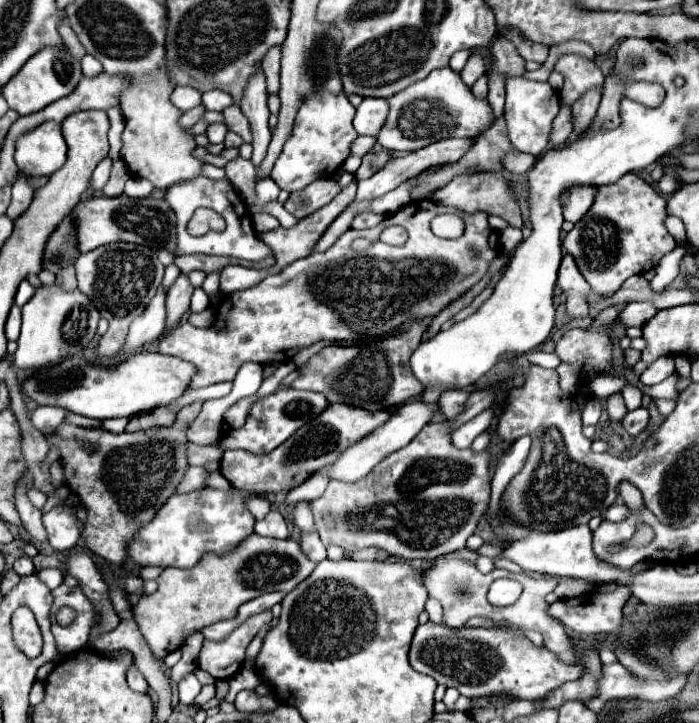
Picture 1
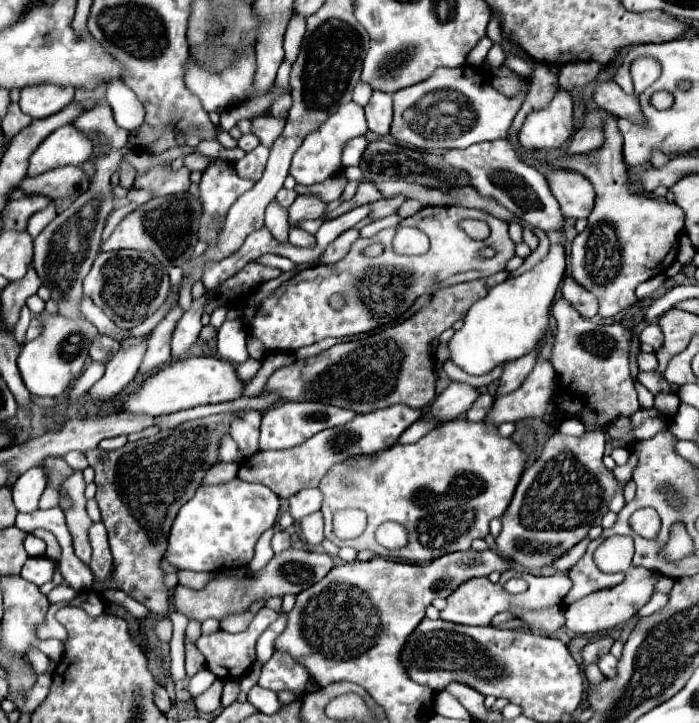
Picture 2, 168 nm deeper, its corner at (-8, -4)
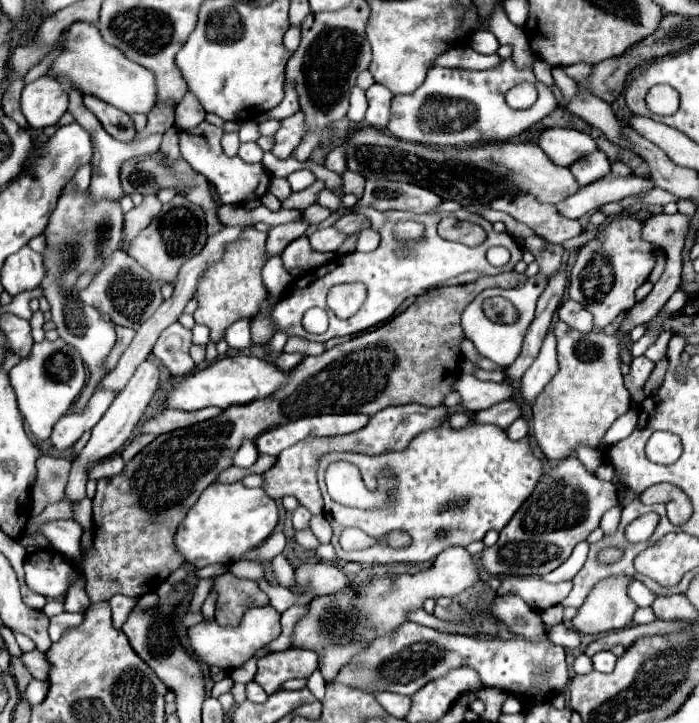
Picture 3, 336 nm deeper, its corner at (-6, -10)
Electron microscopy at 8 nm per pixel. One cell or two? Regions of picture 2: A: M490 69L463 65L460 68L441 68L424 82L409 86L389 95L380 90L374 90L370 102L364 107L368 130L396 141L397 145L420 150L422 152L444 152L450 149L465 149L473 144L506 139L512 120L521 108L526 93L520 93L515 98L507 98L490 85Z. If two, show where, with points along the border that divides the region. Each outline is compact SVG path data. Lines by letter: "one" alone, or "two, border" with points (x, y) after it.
A: two, border (392, 95), (393, 114), (389, 126), (389, 136)

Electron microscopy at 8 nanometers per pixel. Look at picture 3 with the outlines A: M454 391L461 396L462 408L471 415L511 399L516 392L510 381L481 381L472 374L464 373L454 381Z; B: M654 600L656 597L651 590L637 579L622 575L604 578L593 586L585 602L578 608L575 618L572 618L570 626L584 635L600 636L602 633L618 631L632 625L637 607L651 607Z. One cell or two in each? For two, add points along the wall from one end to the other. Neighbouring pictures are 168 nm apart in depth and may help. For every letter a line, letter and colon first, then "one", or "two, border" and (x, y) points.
A: one
B: two, border (632, 579), (627, 585), (626, 593), (637, 606)

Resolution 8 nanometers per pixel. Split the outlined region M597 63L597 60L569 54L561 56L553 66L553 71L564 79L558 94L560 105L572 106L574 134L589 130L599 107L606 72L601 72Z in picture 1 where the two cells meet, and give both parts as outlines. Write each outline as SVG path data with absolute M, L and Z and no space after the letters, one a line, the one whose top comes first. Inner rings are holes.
M576 54L564 55L557 60L553 71L558 72L564 79L564 85L558 91L560 105L572 106L589 90L604 89L606 72L601 72L597 60L586 60Z
M592 89L572 104L574 134L580 134L582 131L589 130L592 120L597 113L601 97L602 91Z

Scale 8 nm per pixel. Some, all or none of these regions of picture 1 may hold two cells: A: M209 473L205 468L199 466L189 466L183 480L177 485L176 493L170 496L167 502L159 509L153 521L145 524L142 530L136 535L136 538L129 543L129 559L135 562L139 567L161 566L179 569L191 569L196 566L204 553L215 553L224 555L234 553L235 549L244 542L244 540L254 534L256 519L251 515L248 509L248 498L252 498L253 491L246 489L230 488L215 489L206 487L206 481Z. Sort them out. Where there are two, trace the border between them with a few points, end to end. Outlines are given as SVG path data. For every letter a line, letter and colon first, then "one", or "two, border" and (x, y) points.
A: two, border (205, 487), (202, 486), (188, 492), (176, 493)

